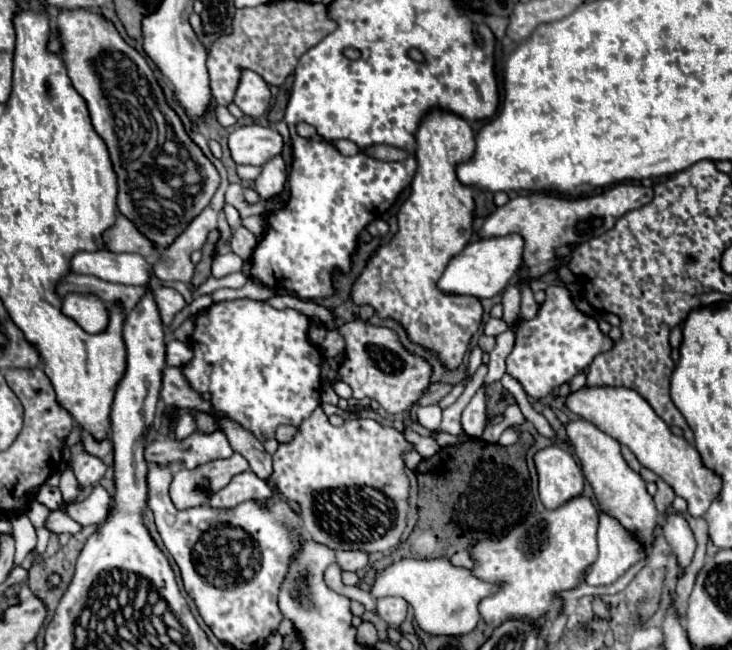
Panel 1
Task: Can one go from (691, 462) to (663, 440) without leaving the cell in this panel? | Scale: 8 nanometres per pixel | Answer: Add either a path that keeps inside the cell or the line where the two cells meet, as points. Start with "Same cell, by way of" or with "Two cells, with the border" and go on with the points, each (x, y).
Same cell, by way of (688, 462)

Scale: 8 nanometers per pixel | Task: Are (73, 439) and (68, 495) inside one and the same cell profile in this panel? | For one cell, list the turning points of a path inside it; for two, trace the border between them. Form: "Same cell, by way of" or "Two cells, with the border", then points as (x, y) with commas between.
Two cells, with the border (72, 468), (72, 472), (75, 474), (75, 477), (77, 478), (77, 483), (79, 483), (84, 492)

